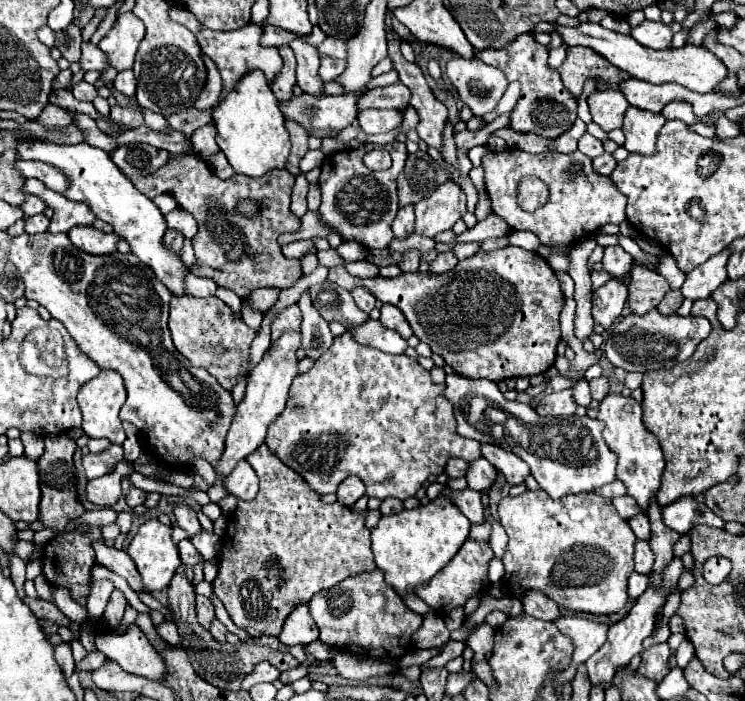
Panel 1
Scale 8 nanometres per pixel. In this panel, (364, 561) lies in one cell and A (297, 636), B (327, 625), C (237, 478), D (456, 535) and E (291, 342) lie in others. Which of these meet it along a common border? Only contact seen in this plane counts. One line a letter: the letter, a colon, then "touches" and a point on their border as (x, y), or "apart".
A: touches (290, 614)
B: touches (339, 582)
C: touches (258, 482)
D: touches (371, 550)
E: touches (255, 450)

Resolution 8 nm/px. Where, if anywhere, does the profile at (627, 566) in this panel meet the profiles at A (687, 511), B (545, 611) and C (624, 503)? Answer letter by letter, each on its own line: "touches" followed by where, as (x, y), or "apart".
A: apart
B: touches (543, 593)
C: touches (617, 512)

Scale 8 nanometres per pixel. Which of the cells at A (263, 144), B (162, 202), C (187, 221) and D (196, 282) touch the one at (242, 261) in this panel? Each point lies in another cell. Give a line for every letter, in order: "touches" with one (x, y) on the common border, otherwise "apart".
A: touches (261, 176)
B: touches (170, 194)
C: touches (192, 216)
D: touches (206, 277)

